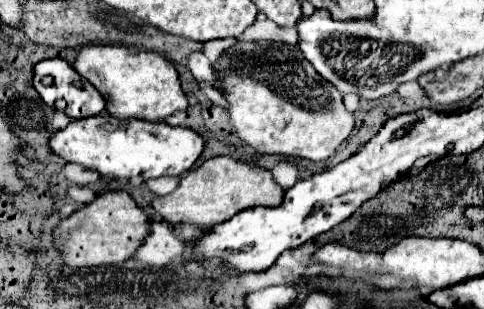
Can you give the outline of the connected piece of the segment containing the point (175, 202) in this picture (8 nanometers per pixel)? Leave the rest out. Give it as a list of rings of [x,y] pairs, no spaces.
[[[214,157],[204,161],[198,169],[188,171],[176,191],[156,197],[150,207],[172,223],[194,223],[198,227],[210,227],[212,223],[222,223],[236,213],[250,209],[254,205],[276,207],[282,203],[284,189],[272,181],[270,171],[262,171],[256,165],[246,165],[232,157]]]

